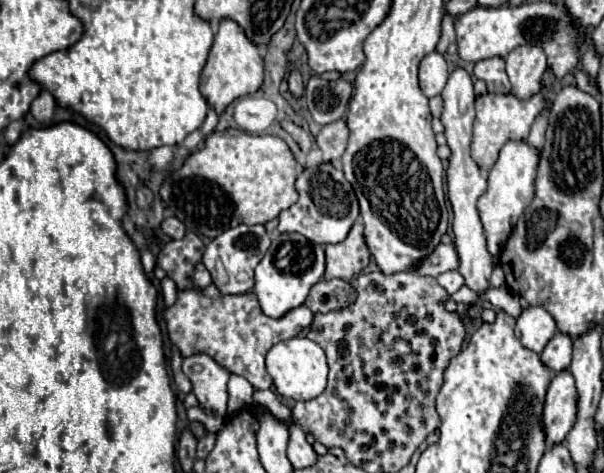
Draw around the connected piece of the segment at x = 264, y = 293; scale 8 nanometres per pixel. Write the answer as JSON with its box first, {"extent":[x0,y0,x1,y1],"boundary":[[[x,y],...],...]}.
{"extent":[253,234,325,318],"boundary":[[[277,234],[255,268],[253,292],[261,304],[261,310],[271,318],[281,318],[287,310],[301,306],[315,282],[323,278],[325,272],[325,246],[313,244],[301,234]]]}

